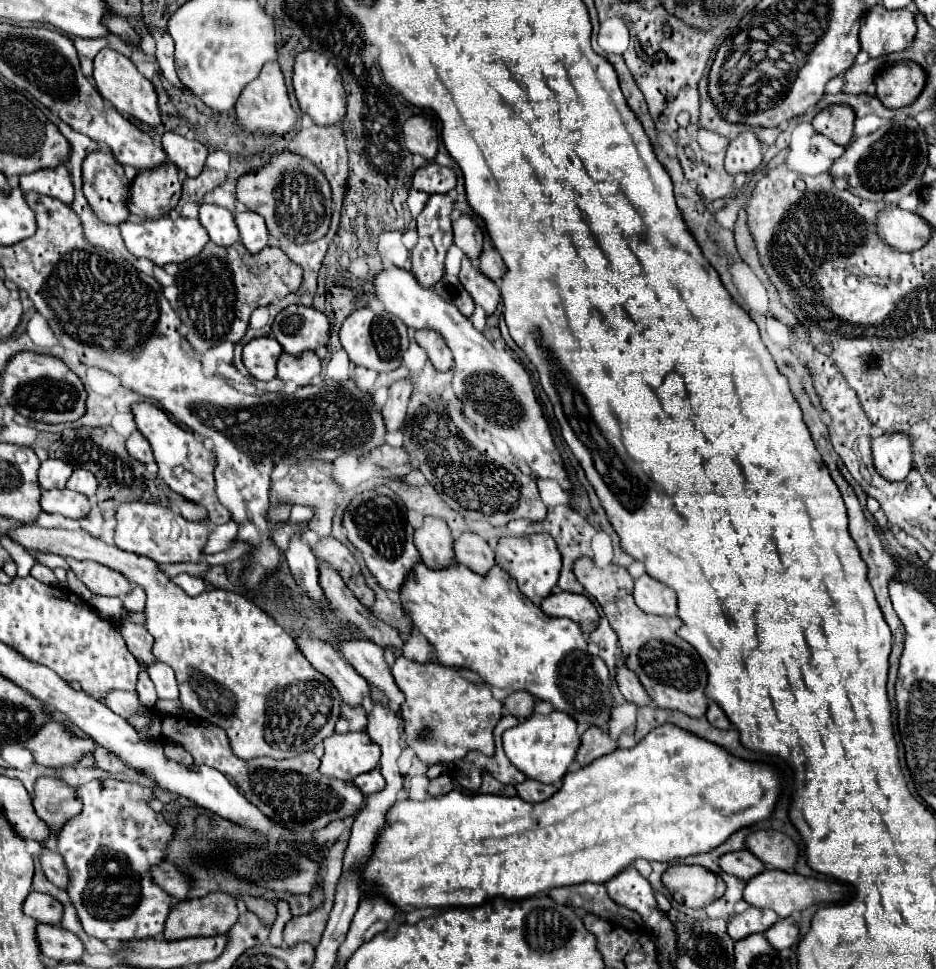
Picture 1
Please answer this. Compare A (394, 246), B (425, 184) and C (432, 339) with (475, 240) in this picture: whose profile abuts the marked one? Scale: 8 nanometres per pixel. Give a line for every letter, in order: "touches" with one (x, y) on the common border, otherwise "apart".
A: apart
B: apart
C: apart

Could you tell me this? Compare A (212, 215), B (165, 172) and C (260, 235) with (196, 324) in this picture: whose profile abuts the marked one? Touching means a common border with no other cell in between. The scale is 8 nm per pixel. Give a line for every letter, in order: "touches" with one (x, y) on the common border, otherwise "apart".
A: touches (223, 246)
B: apart
C: touches (251, 252)

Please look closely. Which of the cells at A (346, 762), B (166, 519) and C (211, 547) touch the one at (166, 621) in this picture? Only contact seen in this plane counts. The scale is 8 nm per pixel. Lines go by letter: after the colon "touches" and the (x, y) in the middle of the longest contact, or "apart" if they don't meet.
A: touches (326, 737)
B: touches (135, 554)
C: apart

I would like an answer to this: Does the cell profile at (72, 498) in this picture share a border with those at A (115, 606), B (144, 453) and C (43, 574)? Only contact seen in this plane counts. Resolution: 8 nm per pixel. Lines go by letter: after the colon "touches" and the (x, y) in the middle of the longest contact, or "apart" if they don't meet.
A: apart
B: apart
C: apart

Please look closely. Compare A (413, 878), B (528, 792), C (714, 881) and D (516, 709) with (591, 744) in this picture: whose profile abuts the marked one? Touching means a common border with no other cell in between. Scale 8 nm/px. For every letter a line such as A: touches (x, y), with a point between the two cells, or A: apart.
A: touches (599, 758)
B: apart
C: apart
D: apart

